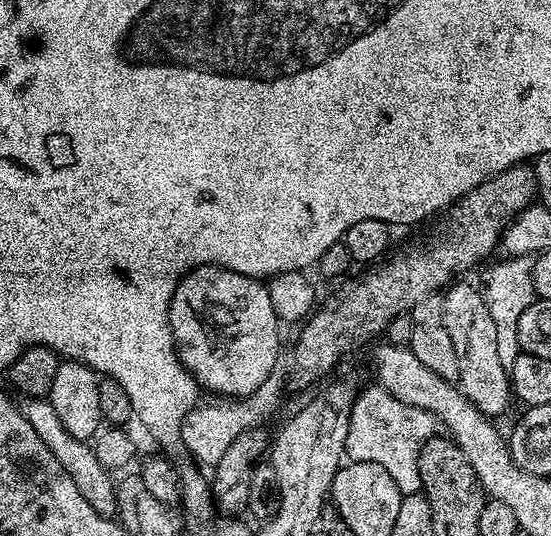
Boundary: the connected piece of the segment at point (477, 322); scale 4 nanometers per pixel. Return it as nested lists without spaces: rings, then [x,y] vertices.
[[[452,283],[442,293],[445,330],[449,330],[453,350],[457,350],[457,387],[484,416],[498,418],[513,404],[509,368],[501,362],[501,354],[497,354],[497,329],[493,318],[489,318],[489,306],[482,291],[476,285],[474,288],[471,284],[459,283]]]

